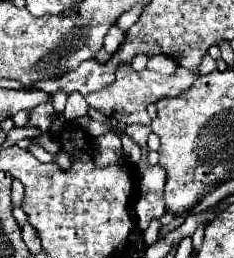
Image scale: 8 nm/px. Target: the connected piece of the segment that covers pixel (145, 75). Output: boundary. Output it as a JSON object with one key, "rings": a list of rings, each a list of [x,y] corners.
{"rings":[[[124,66],[120,68],[120,72],[116,72],[116,82],[100,92],[94,92],[94,94],[88,94],[86,96],[86,102],[96,108],[98,112],[106,114],[108,118],[116,120],[116,122],[124,122],[126,126],[128,124],[142,124],[142,126],[150,126],[150,116],[146,112],[146,106],[152,104],[152,102],[158,102],[160,98],[174,98],[174,96],[182,96],[190,86],[192,82],[198,78],[200,74],[192,72],[192,70],[186,70],[186,68],[178,68],[176,74],[172,76],[162,76],[162,74],[156,74],[156,72],[150,72],[150,70],[142,70],[140,74],[136,74],[130,66]]]}

